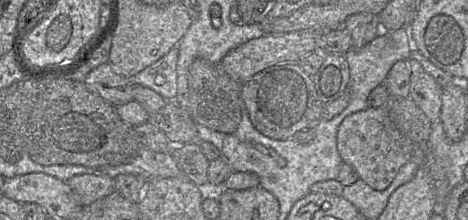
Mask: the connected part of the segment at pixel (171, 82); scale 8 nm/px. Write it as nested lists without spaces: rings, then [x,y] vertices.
[[[176,45],[156,63],[133,76],[132,83],[153,90],[165,100],[174,99],[177,95],[178,56],[179,49]]]

